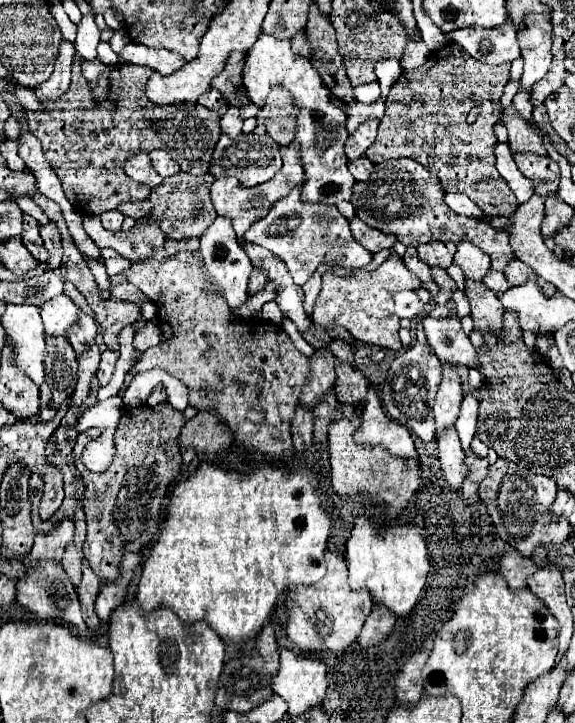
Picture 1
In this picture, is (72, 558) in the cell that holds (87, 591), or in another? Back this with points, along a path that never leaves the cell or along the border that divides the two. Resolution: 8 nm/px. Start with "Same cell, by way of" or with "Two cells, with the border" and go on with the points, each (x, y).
Two cells, with the border (76, 588), (80, 585), (80, 578), (82, 577), (82, 562), (84, 558)

